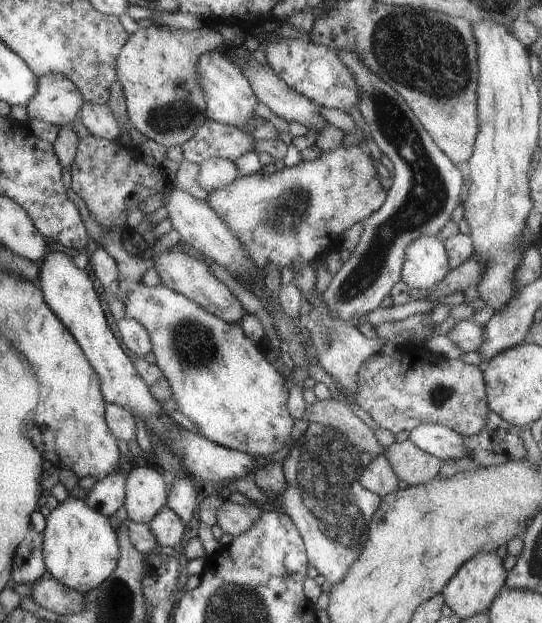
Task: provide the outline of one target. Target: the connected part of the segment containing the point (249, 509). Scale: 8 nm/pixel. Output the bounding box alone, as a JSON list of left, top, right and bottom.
[217,499,264,536]

